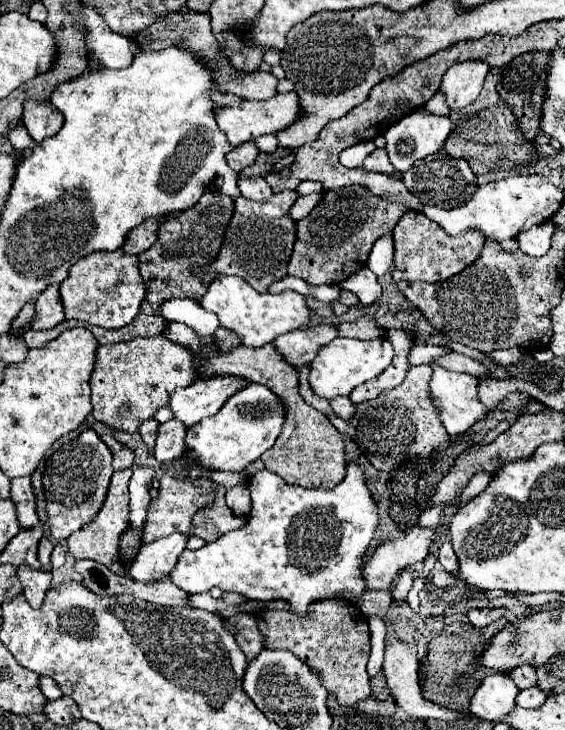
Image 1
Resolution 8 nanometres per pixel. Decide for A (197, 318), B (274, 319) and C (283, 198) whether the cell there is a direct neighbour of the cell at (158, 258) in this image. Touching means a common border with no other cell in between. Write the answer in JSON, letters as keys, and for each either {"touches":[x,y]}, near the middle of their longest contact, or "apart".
{"A":{"touches":[174,298]},"B":{"touches":[206,292]},"C":{"touches":[221,245]}}

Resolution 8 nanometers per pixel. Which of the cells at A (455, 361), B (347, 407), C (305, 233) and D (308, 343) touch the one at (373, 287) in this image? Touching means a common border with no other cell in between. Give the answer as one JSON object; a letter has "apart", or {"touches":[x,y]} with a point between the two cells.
{"A":"apart","B":"apart","C":{"touches":[352,274]},"D":"apart"}

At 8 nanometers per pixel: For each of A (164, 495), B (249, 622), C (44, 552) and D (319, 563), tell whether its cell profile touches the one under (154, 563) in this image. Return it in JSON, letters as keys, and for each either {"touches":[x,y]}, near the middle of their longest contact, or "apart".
{"A":{"touches":[166,536]},"B":"apart","C":"apart","D":{"touches":[176,562]}}

